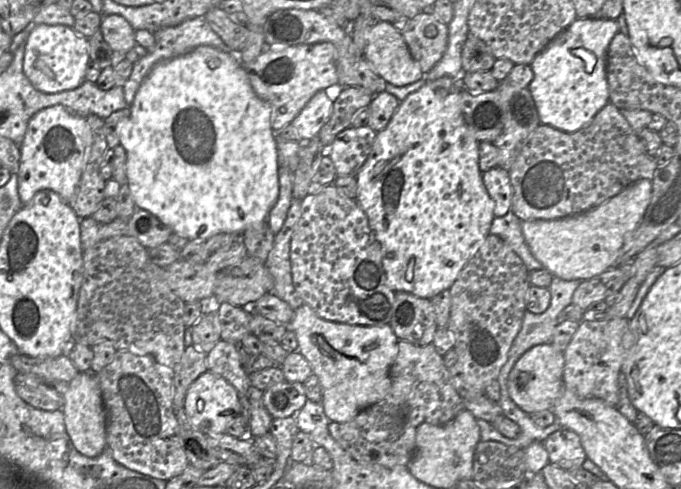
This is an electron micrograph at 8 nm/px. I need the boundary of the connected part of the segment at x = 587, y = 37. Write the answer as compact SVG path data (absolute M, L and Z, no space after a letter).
M577 18L534 58L530 64L534 78L528 89L541 124L574 133L587 126L610 102L606 59L608 47L618 32L617 20Z

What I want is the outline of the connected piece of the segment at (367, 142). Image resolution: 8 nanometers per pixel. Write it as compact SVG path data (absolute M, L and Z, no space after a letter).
M369 125L340 132L327 149L338 176L356 176L366 162L377 132Z

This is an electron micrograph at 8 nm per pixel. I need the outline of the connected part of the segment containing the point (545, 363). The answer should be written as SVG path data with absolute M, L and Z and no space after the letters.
M552 344L537 345L524 353L508 376L508 393L513 402L525 413L532 415L552 410L563 392L564 354Z

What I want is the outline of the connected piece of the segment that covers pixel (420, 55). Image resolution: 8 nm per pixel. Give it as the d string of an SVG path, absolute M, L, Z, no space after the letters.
M424 10L413 19L401 32L409 51L421 67L424 74L428 73L442 59L448 46L448 25L438 21L431 10Z

